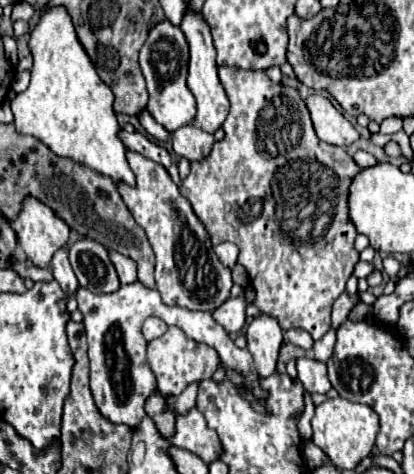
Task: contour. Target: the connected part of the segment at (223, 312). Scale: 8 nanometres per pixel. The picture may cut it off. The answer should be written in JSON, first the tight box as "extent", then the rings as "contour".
{"extent":[212,297,246,335],"contour":[[[230,297],[220,307],[212,311],[212,317],[230,333],[236,335],[246,319],[246,301],[244,297]]]}

